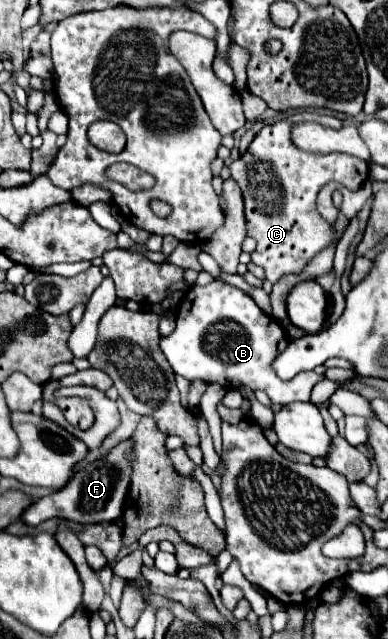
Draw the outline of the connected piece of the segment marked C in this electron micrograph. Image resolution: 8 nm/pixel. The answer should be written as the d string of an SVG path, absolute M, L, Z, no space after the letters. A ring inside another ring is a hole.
M294 113L272 125L262 127L248 151L232 161L230 179L234 179L244 195L244 215L246 215L246 235L256 239L256 251L252 253L252 263L266 271L266 281L276 283L286 273L300 273L308 259L318 251L328 247L332 239L342 233L346 223L340 223L334 231L324 217L316 211L318 191L330 183L344 183L350 191L358 191L368 179L368 163L352 155L310 155L300 151L290 141L290 129L300 121L316 121L332 129L340 129L342 121L330 115L318 113ZM280 181L280 193L278 193ZM280 195L280 205L278 205Z

